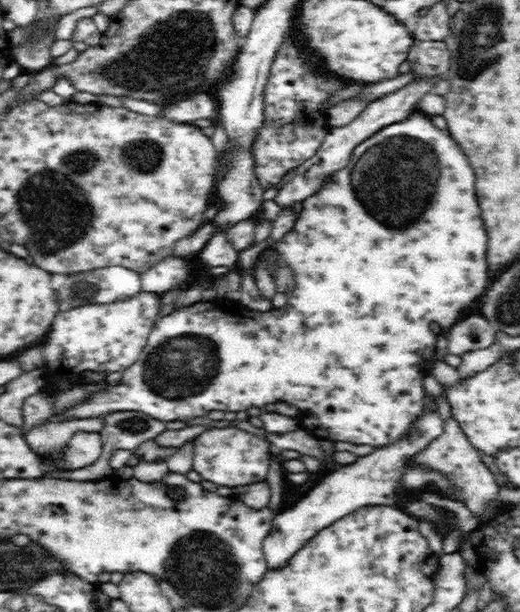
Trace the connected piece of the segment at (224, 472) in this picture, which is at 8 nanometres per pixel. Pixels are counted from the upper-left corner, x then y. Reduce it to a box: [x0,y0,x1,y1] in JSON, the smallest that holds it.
[192,426,270,488]

